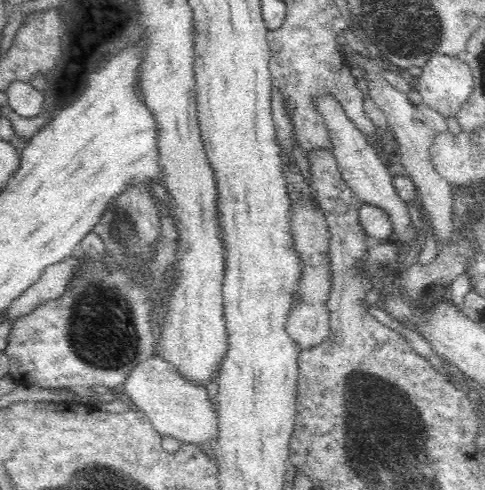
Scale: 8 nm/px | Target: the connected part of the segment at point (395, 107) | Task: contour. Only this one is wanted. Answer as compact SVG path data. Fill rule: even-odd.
M346 55L350 66L361 67L366 72L364 80L368 81L369 96L378 108L384 113L393 143L400 148L399 161L405 168L406 175L412 177L417 188L418 201L422 212L426 215L433 230L433 237L437 244L437 250L442 250L446 244L451 242L454 234L454 220L452 220L452 185L443 179L430 161L429 151L434 145L435 138L440 132L446 132L446 118L439 112L432 110L428 105L422 103L414 106L405 92L400 92L391 86L384 78L384 70L376 65L370 58Z

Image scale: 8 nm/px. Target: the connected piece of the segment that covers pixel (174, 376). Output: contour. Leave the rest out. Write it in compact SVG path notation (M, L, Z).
M153 356L144 362L140 362L126 378L124 382L123 398L127 399L133 408L140 409L148 415L154 428L163 436L176 438L180 443L194 444L197 447L214 447L218 440L218 413L214 404L208 398L208 392L204 385L194 383L186 379L172 363L160 356Z

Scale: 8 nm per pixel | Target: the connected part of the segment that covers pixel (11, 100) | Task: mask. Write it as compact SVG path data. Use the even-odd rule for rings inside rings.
M15 81L8 91L8 105L15 114L24 118L34 118L44 108L44 96L32 84Z

